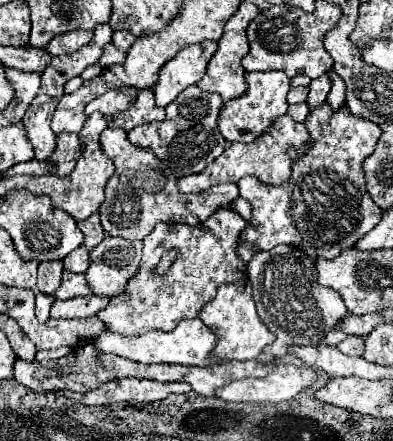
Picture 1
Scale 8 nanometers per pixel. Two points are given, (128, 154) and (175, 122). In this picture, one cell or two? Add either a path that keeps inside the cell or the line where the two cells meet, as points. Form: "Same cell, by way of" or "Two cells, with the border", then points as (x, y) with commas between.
Two cells, with the border (127, 132), (128, 139), (132, 145), (152, 151), (169, 170), (172, 170), (172, 173), (177, 178)

